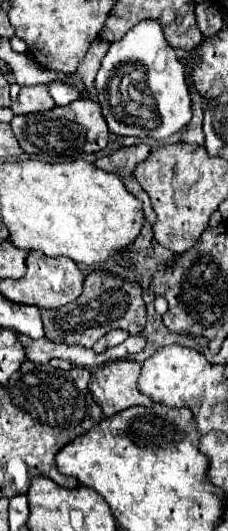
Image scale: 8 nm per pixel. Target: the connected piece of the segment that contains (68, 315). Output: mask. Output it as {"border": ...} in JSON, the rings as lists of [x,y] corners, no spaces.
{"border":[[[102,271],[86,277],[84,291],[76,301],[60,309],[42,309],[40,313],[46,337],[50,341],[82,347],[92,347],[100,337],[104,337],[108,331],[114,329],[124,329],[130,335],[138,335],[146,325],[146,307],[142,301],[140,287],[136,283],[122,281],[120,277]]]}

